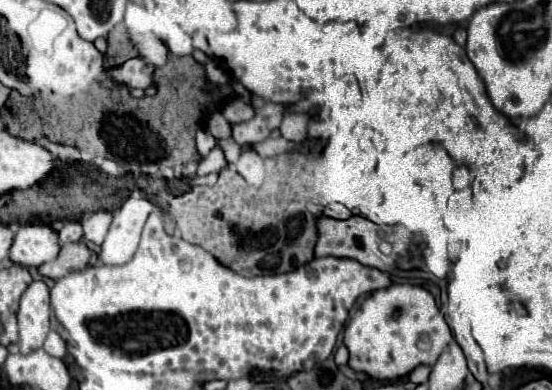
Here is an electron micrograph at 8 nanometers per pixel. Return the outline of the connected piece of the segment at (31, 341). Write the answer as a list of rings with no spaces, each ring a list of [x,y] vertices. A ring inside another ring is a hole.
[[[33,281],[23,297],[17,311],[19,319],[19,345],[21,355],[39,349],[49,333],[51,317],[51,291],[45,281]]]

